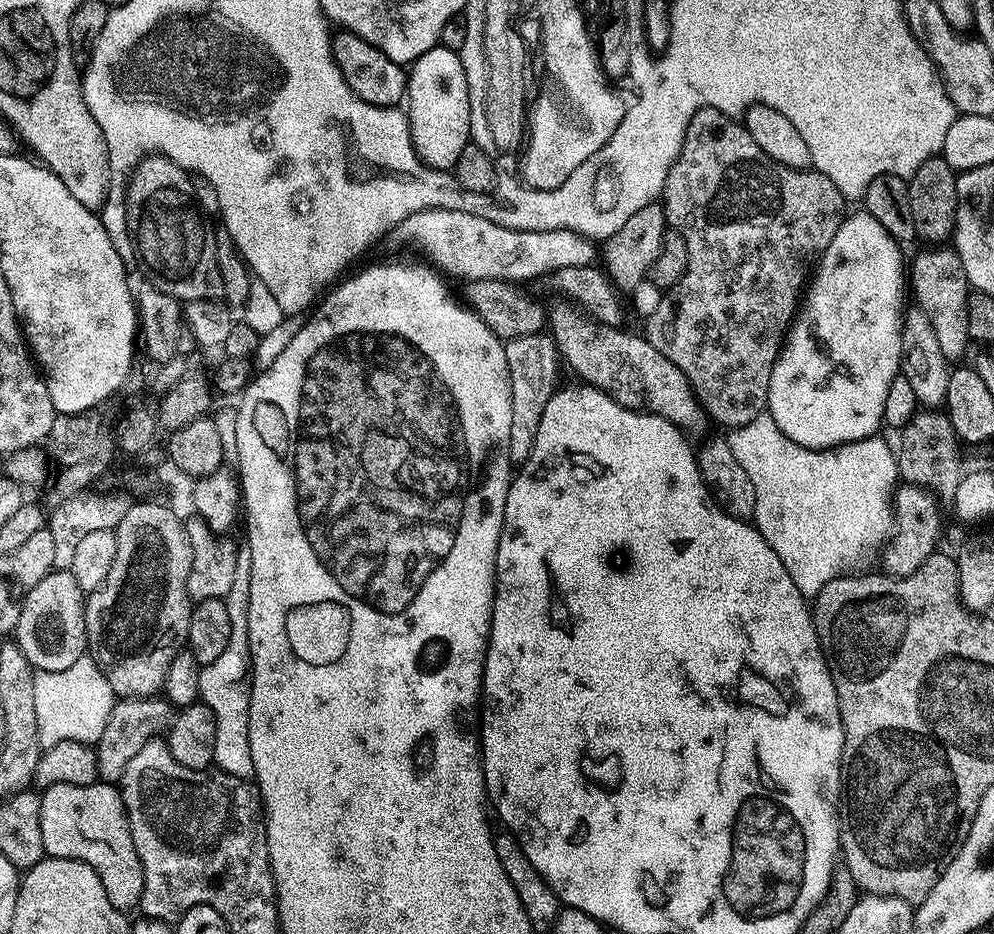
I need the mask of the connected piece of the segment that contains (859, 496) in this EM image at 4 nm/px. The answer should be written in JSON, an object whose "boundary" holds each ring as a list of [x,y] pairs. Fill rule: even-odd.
{"boundary":[[[762,414],[758,418],[754,418],[754,422],[746,422],[746,426],[731,429],[727,433],[727,437],[730,442],[730,450],[734,450],[734,458],[738,458],[738,463],[742,465],[742,470],[746,470],[750,482],[754,482],[756,529],[760,531],[762,538],[766,538],[766,542],[770,542],[774,554],[778,554],[778,558],[782,558],[782,566],[786,566],[786,574],[790,574],[790,578],[794,578],[794,586],[798,586],[798,590],[806,598],[815,598],[822,590],[822,586],[826,586],[826,582],[855,573],[859,569],[856,568],[859,564],[866,563],[884,543],[885,545],[889,543],[894,532],[894,497],[898,489],[900,470],[896,465],[896,452],[893,445],[891,448],[883,440],[883,435],[867,436],[864,440],[851,440],[848,444],[837,444],[834,448],[807,448],[798,446],[798,442],[786,438],[786,434],[782,434],[782,430],[778,430],[778,422],[774,422],[772,416]]]}

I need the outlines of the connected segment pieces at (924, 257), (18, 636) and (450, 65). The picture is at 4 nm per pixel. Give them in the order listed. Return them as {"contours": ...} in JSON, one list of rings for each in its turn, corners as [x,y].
{"contours":[[[[924,246],[910,264],[910,290],[916,294],[918,307],[930,318],[934,335],[938,337],[942,354],[949,362],[956,362],[970,346],[967,330],[967,300],[970,285],[962,258],[952,246]]],[[[54,570],[46,574],[46,578],[42,578],[30,594],[26,594],[18,614],[14,643],[20,647],[22,654],[26,654],[33,668],[42,672],[66,670],[66,666],[74,666],[78,658],[86,655],[86,594],[70,570]]],[[[443,46],[426,50],[406,72],[408,90],[406,105],[408,104],[408,132],[412,135],[412,144],[416,152],[432,168],[455,169],[458,154],[466,150],[472,139],[470,134],[470,90],[466,86],[466,70],[462,70],[459,52]]]]}

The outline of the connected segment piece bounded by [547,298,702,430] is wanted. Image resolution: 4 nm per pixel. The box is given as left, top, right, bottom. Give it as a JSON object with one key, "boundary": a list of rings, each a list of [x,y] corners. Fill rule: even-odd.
{"boundary":[[[562,298],[547,309],[550,335],[565,365],[577,372],[581,381],[602,389],[614,402],[635,412],[650,412],[666,418],[681,430],[689,430],[702,420],[700,401],[692,385],[643,335],[635,336],[624,328],[606,326],[593,318],[576,302]]]}

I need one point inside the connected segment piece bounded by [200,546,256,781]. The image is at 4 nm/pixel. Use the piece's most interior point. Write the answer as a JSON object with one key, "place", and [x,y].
{"place":[226,684]}

